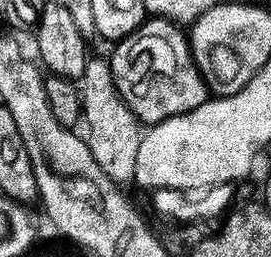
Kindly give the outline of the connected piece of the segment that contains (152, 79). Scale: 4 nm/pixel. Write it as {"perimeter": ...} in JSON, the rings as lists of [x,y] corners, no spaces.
{"perimeter":[[[151,17],[136,33],[117,43],[113,50],[114,55],[109,55],[108,61],[112,68],[114,83],[124,104],[128,104],[128,108],[132,108],[132,112],[143,127],[159,126],[160,123],[167,122],[169,118],[196,112],[196,108],[211,101],[212,91],[206,85],[204,76],[198,71],[187,31],[179,23],[169,22],[166,18]]]}

